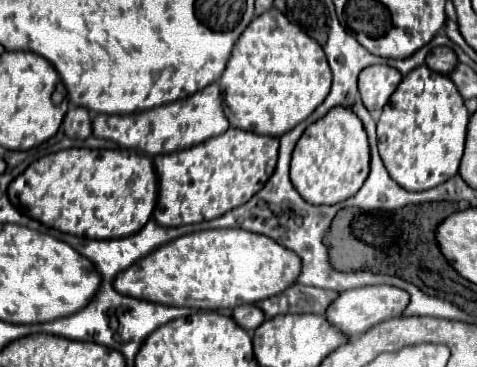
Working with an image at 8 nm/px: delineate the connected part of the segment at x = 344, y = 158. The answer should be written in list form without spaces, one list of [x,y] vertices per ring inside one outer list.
[[[343,106],[307,126],[291,160],[291,182],[309,204],[337,204],[359,192],[369,174],[369,142],[359,118]]]

